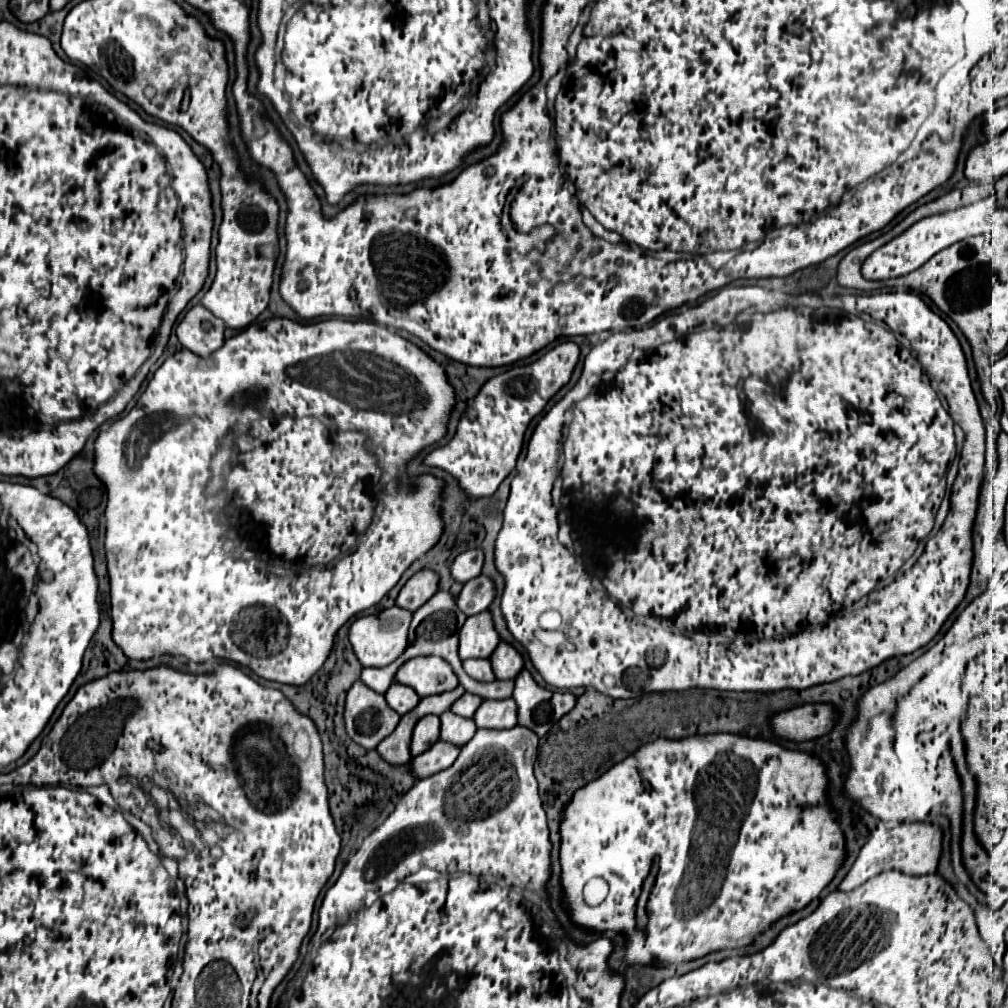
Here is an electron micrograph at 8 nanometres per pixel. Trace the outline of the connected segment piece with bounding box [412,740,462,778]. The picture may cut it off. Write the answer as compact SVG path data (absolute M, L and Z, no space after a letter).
M438 740L430 750L426 750L424 754L412 758L412 770L418 778L426 778L430 774L436 774L440 770L450 768L458 754L460 754L462 746L456 744L444 744L442 740Z

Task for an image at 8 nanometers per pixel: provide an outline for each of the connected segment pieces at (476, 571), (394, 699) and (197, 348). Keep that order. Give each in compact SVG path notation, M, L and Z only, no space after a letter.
M476 548L474 550L466 550L454 560L452 578L458 580L458 582L468 582L468 580L480 576L482 564L484 564L484 552L480 548L478 550Z
M394 682L384 696L386 696L388 704L390 704L400 716L404 716L406 712L410 712L410 710L420 702L420 696L418 696L410 686L400 684L400 682Z
M202 304L190 308L176 326L180 344L198 356L210 356L224 344L224 322L210 314Z

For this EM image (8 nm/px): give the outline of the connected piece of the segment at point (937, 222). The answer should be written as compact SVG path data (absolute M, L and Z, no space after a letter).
M988 196L976 204L916 222L904 234L900 234L898 238L894 238L888 244L884 244L870 258L866 258L866 262L862 264L862 276L866 276L866 280L888 280L888 278L898 278L908 272L914 272L916 268L926 264L934 254L952 246L954 242L960 242L968 236L978 236L978 234L990 232L990 228L992 228L990 216L996 212L996 208L998 208L996 200L992 196Z

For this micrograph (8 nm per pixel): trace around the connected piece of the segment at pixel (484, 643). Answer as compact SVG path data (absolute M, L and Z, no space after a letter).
M486 610L482 614L470 616L460 630L460 658L488 658L500 642L494 628L492 614Z

